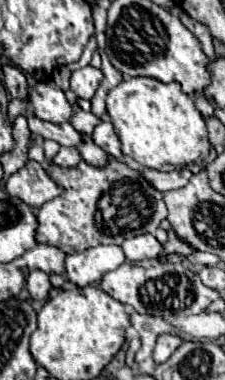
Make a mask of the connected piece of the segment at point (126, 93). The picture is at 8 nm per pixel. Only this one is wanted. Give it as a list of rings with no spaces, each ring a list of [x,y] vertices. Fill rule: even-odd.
[[[155,78],[125,80],[109,92],[107,114],[121,140],[123,154],[139,162],[143,168],[183,168],[191,162],[203,162],[209,154],[205,120],[193,100],[181,92],[177,82],[165,84]]]

